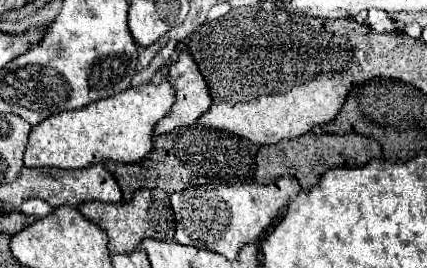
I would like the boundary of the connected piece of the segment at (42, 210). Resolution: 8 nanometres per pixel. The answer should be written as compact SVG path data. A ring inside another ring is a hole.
M31 198L31 200L25 200L23 206L21 206L21 212L25 214L33 214L33 216L49 216L53 212L53 208L45 202L45 200L39 200L39 198Z

